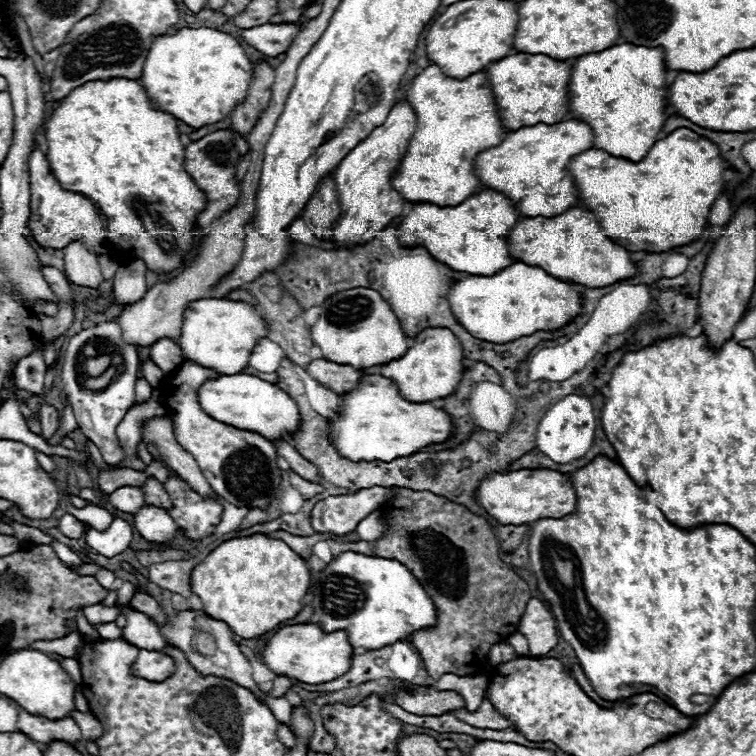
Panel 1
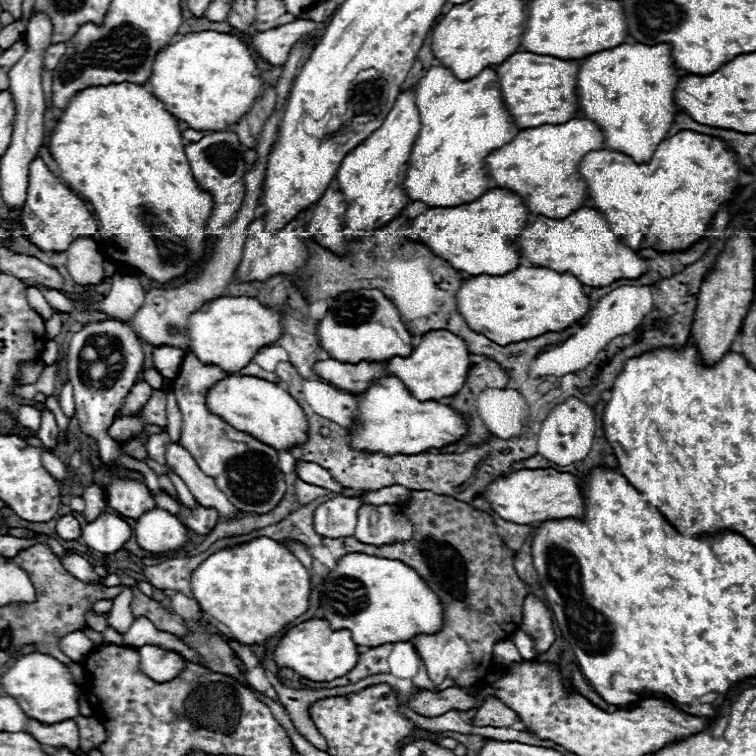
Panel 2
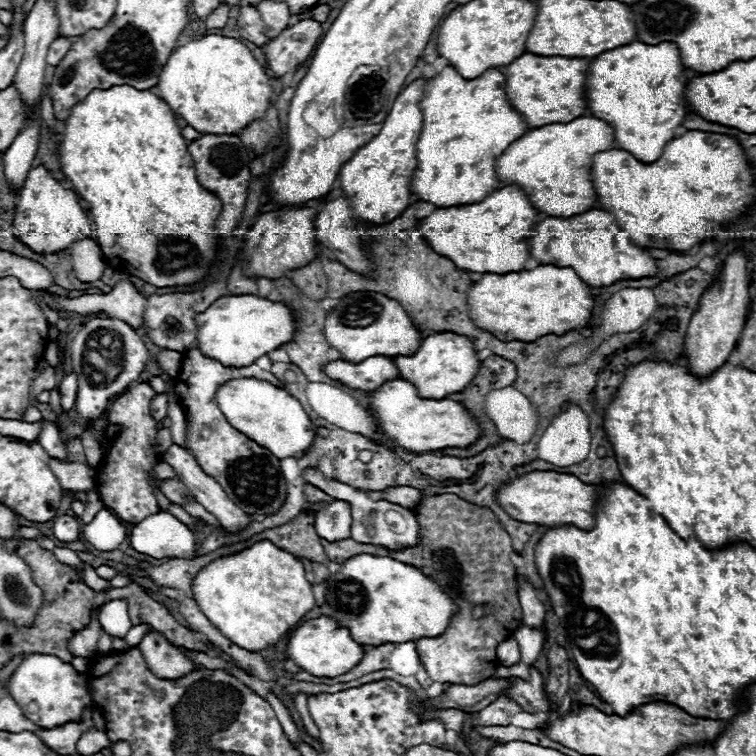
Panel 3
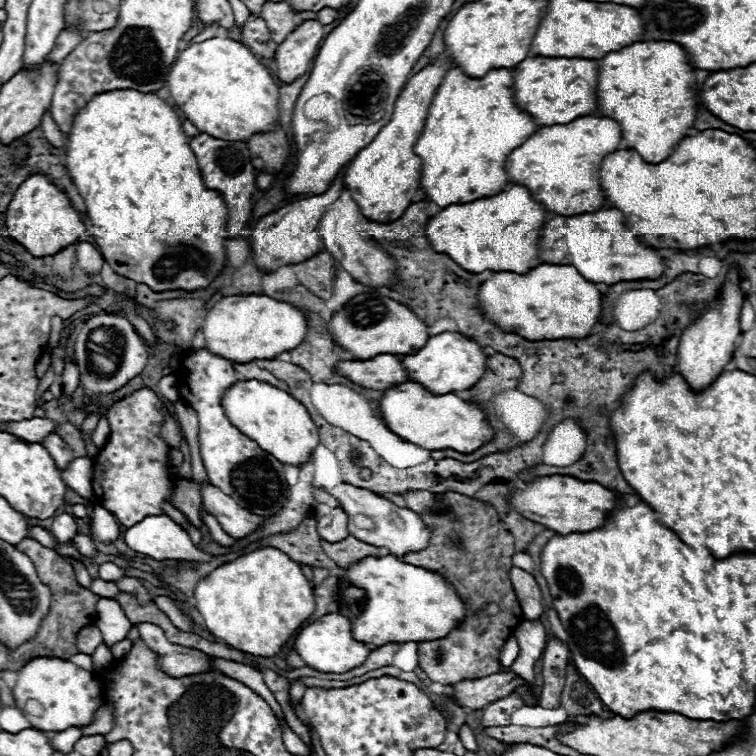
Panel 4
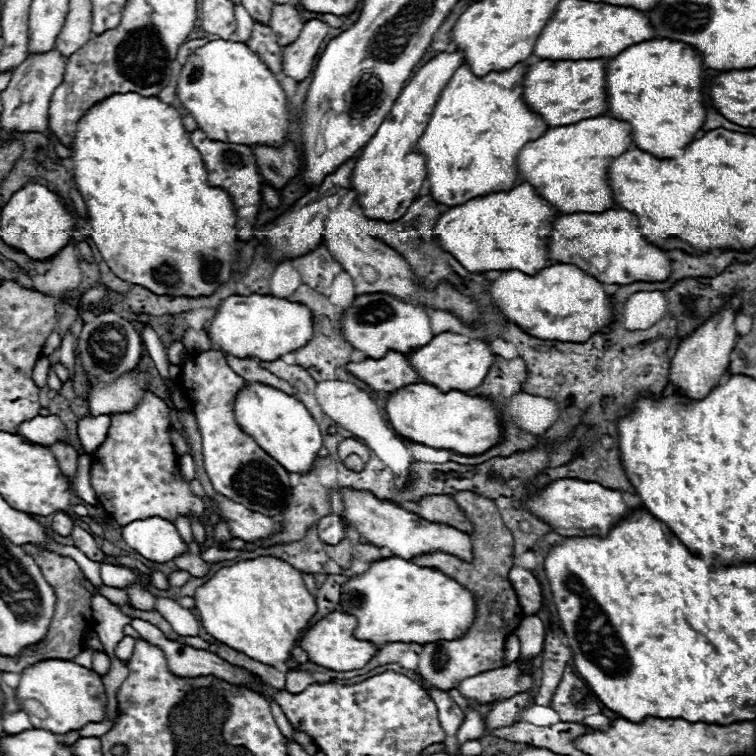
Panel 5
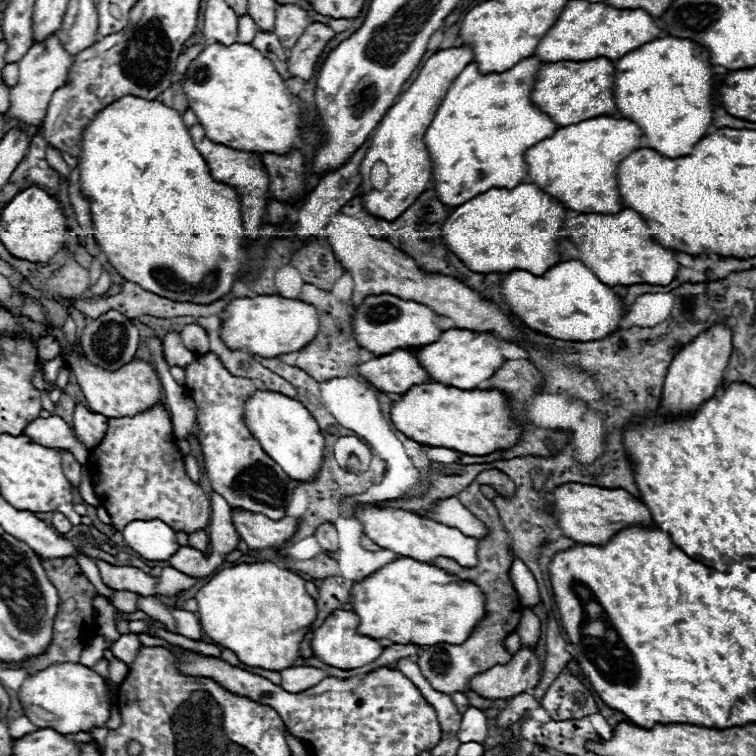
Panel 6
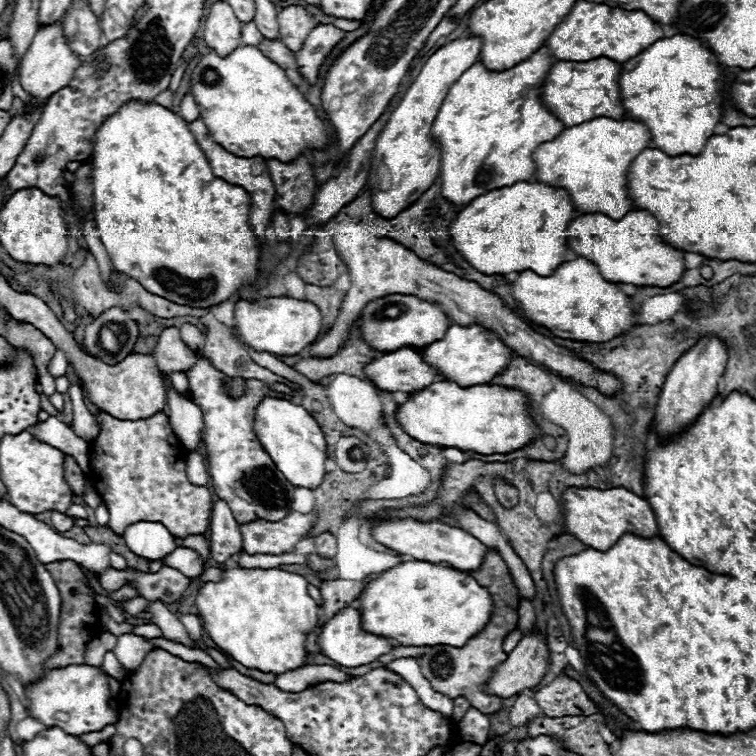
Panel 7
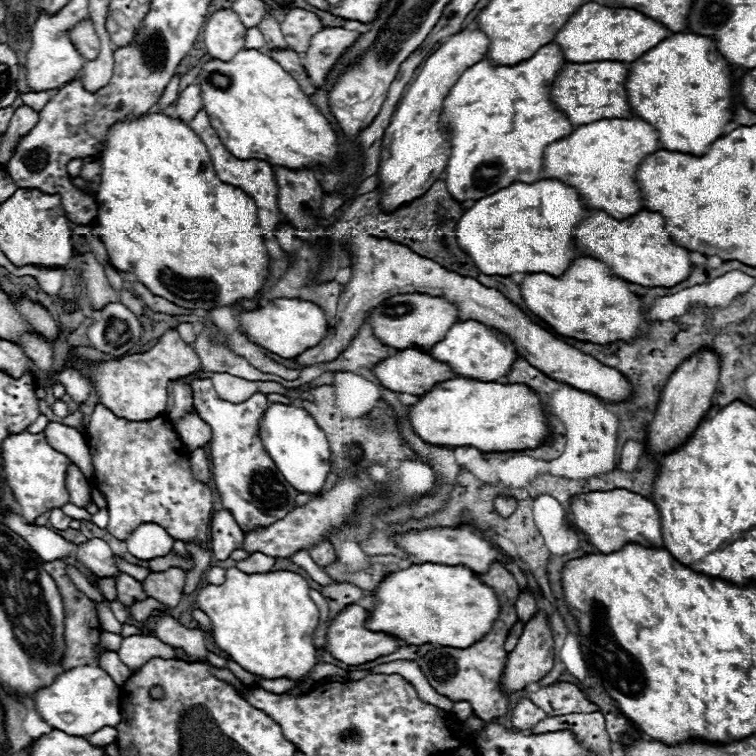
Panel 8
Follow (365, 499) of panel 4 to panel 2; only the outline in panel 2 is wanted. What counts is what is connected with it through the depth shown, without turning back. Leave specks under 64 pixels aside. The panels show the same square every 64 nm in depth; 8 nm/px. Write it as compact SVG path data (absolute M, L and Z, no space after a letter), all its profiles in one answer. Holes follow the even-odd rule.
M302 462L302 464L298 464L296 474L298 474L298 478L300 478L300 480L304 480L304 482L308 482L308 484L314 484L314 486L326 488L326 490L330 490L330 492L338 494L338 496L354 498L352 494L348 494L348 492L346 492L346 488L344 488L344 486L340 486L336 480L332 480L332 478L330 478L330 474L328 474L324 468L320 468L318 464ZM362 504L358 508L358 522L354 538L364 544L394 544L412 540L412 522L404 516L398 504Z

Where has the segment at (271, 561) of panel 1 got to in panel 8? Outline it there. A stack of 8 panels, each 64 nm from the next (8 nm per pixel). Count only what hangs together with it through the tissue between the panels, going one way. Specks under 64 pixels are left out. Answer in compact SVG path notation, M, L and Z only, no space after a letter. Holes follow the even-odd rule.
M230 568L226 572L226 582L220 586L208 584L198 590L196 604L214 624L214 640L220 650L224 650L236 664L240 664L246 672L256 674L266 680L288 678L300 680L310 674L316 666L316 648L312 642L312 634L318 628L318 608L308 596L308 584L300 574L294 572L264 572L264 574L246 574L238 568Z

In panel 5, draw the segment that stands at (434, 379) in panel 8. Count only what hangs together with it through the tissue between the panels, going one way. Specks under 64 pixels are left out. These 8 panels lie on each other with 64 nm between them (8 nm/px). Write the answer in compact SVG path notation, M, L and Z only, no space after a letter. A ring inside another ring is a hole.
M388 352L384 358L378 360L368 358L358 364L350 362L346 370L378 392L396 392L404 386L422 382L418 372L408 362L406 354L400 352Z

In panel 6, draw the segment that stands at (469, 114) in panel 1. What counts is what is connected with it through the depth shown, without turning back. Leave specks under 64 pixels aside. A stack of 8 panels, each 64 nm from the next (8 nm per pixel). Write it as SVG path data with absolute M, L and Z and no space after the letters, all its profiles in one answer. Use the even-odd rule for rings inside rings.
M530 56L500 74L482 74L476 64L468 64L452 82L448 94L436 110L432 124L424 134L424 142L434 160L434 188L438 190L438 198L442 198L446 206L462 206L462 202L468 202L470 198L484 194L490 188L514 188L528 176L528 164L524 162L526 150L540 140L550 138L560 128L530 100L542 64L544 62L540 58Z

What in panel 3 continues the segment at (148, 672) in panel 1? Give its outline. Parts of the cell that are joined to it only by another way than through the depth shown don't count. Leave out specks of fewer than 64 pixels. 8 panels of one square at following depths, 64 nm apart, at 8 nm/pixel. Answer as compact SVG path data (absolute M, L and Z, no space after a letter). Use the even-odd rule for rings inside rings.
M158 630L144 634L138 648L142 650L150 670L154 670L154 674L160 678L180 678L182 674L190 674L192 670L200 668L190 660L186 652L172 646Z

